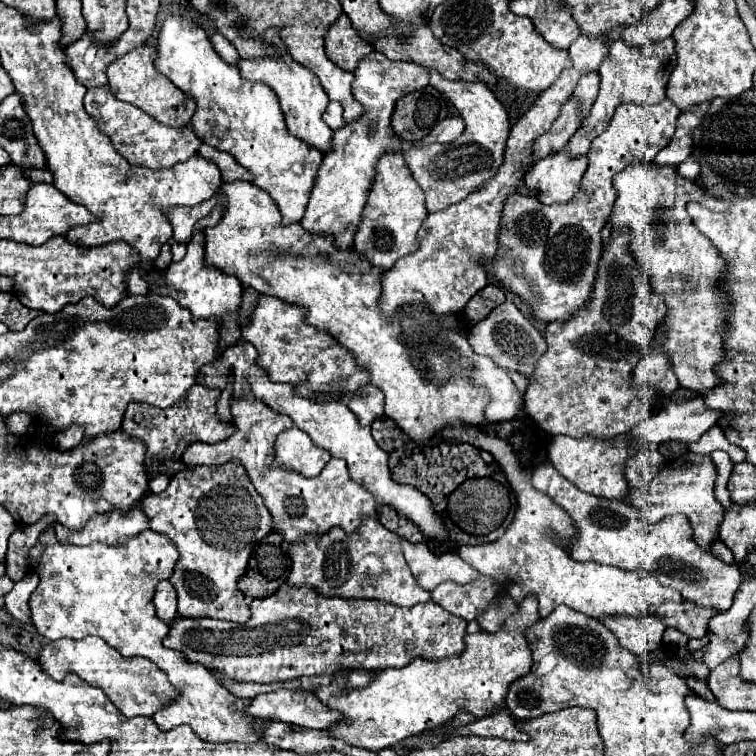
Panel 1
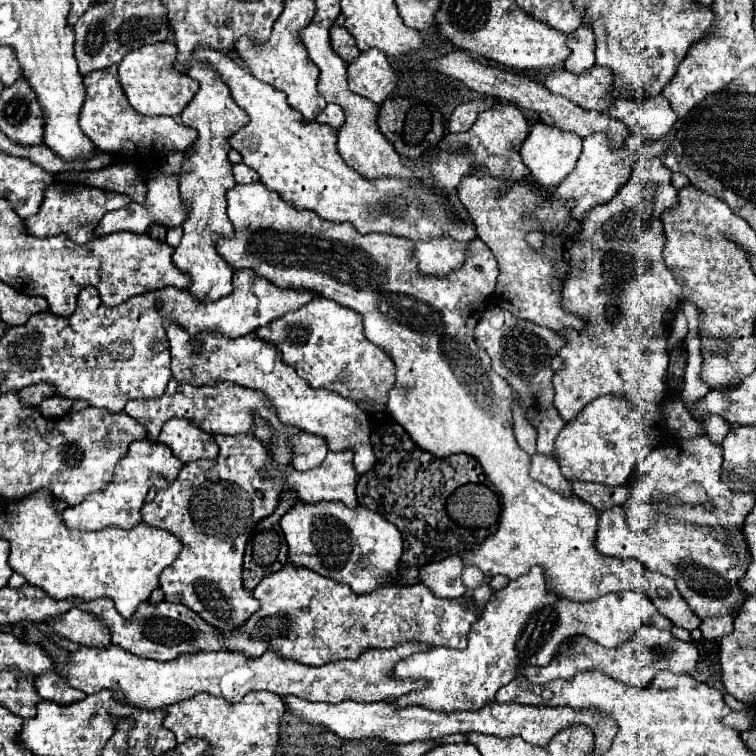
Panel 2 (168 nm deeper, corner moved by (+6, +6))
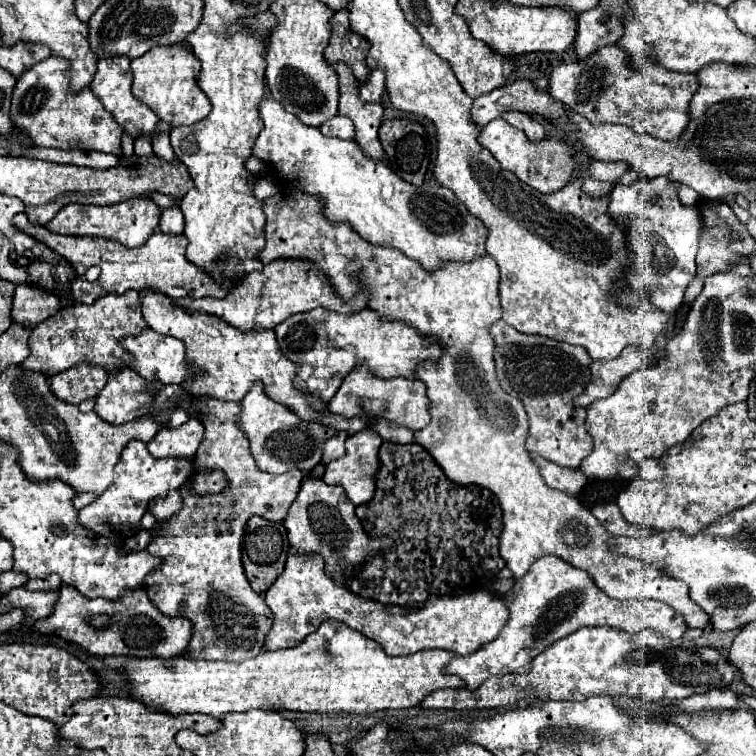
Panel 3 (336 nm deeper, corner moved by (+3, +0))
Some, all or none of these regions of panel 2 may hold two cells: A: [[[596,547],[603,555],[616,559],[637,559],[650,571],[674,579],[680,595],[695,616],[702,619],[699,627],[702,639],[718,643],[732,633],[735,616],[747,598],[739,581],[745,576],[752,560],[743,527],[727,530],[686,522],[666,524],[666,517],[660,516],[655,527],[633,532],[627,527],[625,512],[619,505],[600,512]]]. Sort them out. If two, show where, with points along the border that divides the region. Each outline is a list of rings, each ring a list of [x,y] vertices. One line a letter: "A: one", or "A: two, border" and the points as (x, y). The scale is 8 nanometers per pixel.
A: one

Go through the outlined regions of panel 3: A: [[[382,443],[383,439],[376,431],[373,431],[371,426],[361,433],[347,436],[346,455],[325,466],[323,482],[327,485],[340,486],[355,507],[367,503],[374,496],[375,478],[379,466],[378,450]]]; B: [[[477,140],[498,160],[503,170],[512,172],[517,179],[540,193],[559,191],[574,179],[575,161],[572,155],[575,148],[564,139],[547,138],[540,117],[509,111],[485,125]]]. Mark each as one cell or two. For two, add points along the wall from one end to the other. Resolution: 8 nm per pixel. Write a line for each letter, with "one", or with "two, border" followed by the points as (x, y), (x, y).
A: one
B: two, border (501, 117), (519, 128), (533, 141), (546, 138)

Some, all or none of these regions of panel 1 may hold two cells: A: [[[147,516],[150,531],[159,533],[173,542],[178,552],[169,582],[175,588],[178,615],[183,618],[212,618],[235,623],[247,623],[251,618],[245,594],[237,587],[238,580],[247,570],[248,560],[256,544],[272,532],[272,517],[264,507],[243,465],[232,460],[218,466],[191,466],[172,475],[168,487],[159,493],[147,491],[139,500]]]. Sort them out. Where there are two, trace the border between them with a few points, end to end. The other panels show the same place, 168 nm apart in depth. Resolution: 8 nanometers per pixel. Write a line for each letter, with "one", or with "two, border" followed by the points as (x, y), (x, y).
A: one

